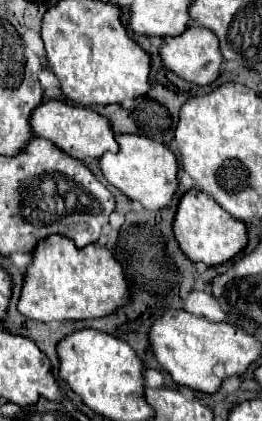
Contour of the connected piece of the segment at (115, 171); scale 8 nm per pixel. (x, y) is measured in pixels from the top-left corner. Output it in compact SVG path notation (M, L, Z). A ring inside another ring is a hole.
M115 134L115 140L119 144L119 152L105 152L99 160L101 172L107 178L107 182L121 190L127 198L137 200L147 210L165 208L173 192L177 190L179 164L175 154L161 142L155 142L139 134Z

